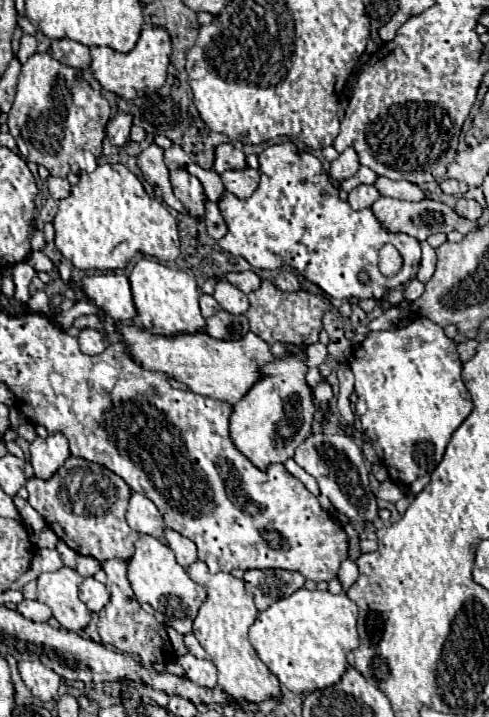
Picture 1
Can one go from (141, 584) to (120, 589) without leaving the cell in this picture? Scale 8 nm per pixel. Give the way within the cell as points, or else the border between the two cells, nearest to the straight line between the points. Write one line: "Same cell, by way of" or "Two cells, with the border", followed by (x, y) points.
Two cells, with the border (127, 561), (127, 577), (138, 602), (143, 609), (150, 610), (163, 623)

